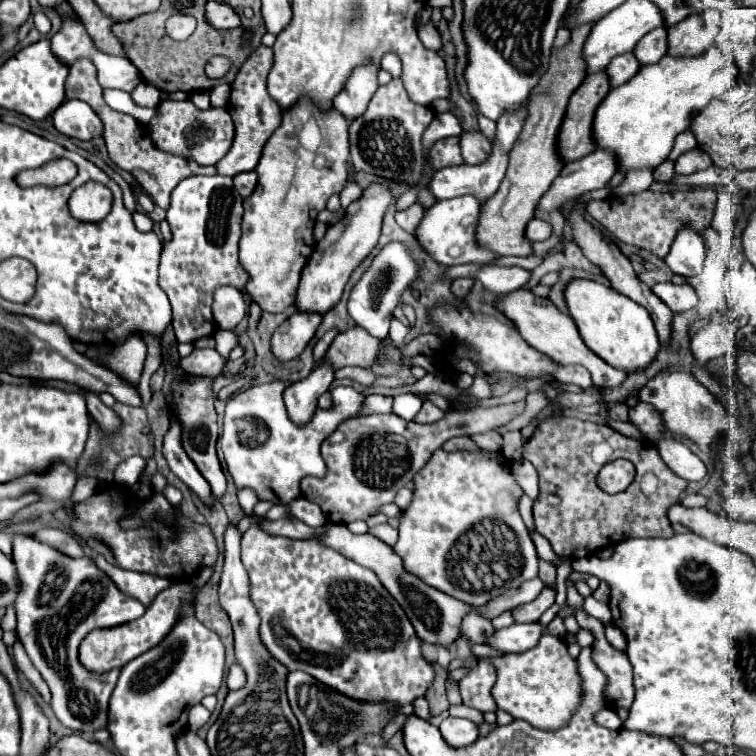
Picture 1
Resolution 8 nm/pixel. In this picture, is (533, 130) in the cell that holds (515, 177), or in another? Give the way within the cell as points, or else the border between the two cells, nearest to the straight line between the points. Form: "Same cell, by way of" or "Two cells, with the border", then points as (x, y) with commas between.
Same cell, by way of (536, 154)

